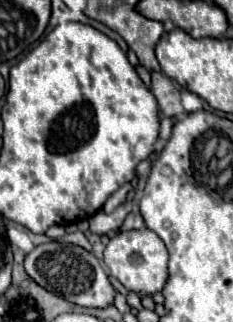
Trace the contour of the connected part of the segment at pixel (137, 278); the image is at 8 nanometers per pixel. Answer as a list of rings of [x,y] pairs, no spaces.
[[[150,229],[122,231],[110,239],[104,249],[104,263],[112,277],[116,277],[128,291],[152,295],[162,291],[168,279],[168,251],[164,241]]]

